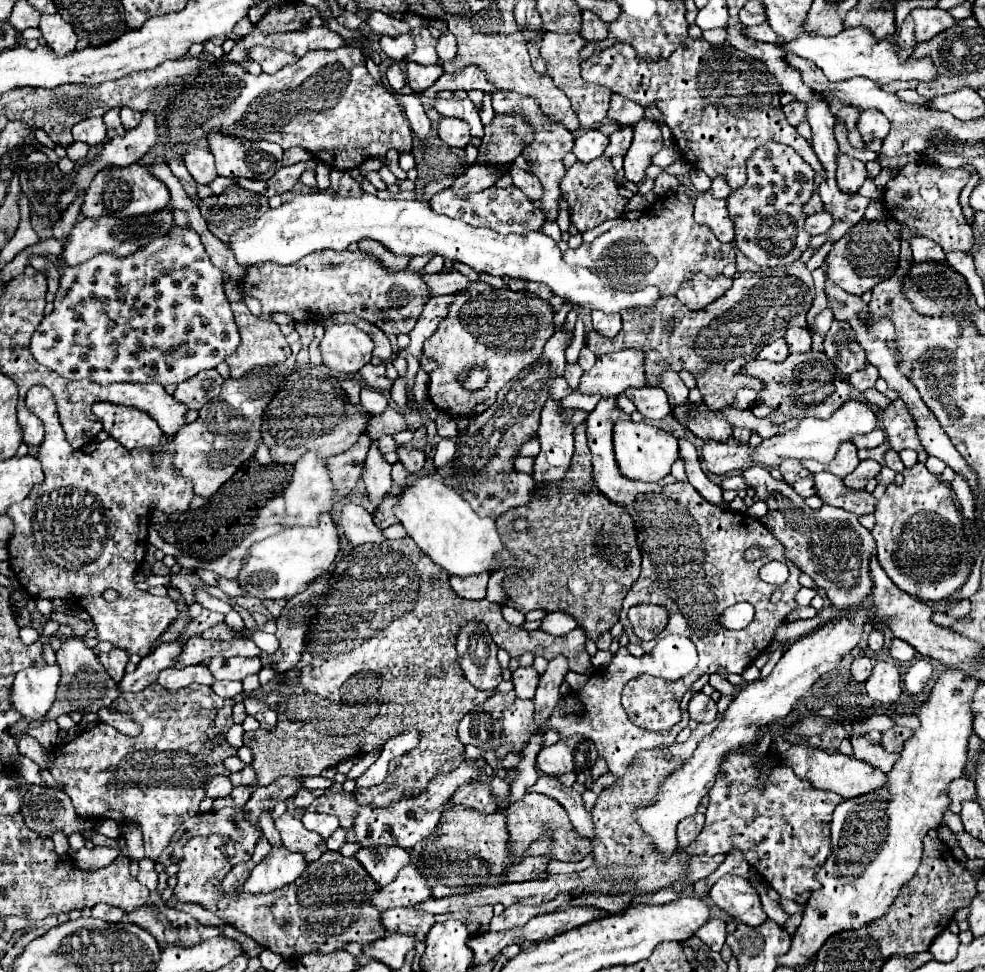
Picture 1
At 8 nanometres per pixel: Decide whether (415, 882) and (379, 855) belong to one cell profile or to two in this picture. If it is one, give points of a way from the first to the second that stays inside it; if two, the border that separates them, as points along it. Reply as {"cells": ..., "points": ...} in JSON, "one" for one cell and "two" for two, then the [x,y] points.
{"cells":"two","points":[[379,887],[391,884],[396,879],[399,871],[406,864],[409,864],[411,859]]}

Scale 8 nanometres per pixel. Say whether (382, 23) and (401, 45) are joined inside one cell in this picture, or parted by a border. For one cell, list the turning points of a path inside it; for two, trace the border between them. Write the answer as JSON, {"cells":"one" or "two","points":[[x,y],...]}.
{"cells":"two","points":[[381,37],[383,35],[388,35],[391,37],[401,36],[404,35],[406,32],[411,31]]}

